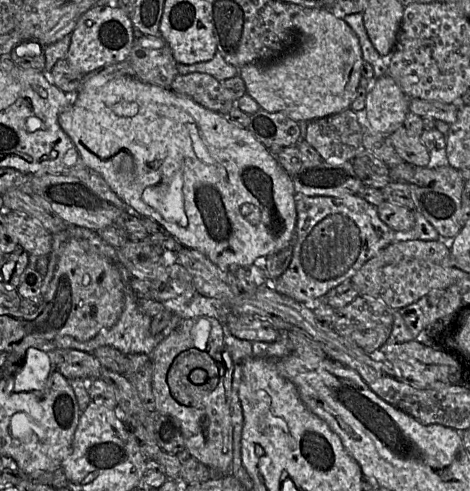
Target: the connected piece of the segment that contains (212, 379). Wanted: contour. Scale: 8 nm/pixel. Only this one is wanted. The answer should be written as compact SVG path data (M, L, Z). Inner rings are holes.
M190 348L180 353L172 362L167 374L167 383L172 396L180 404L187 407L197 407L216 389L220 378L220 364L206 351L198 348ZM195 369L202 369L207 373L207 381L205 383L197 385L190 381L190 374Z

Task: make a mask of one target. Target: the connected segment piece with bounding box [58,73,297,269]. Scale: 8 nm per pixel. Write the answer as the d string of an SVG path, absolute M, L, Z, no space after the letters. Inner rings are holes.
M97 73L79 89L77 95L75 96L71 95L69 97L71 97L71 100L74 98L75 101L73 102L71 107L67 108L66 110L60 113L58 117L58 122L61 128L64 130L64 132L70 137L70 139L74 143L75 147L77 148L82 158L84 165L90 171L99 174L106 181L106 183L113 190L113 192L121 200L123 200L127 204L127 206L129 206L128 208L132 208L134 210L135 214L137 214L140 217L151 218L160 225L162 225L167 230L167 232L170 235L172 235L183 247L192 248L203 253L206 257L208 257L214 264L216 264L220 268L235 269L235 267L249 267L252 264L254 264L255 261L257 260L264 261L266 256L277 253L292 244L296 232L296 221L297 221L297 213L296 213L295 198L294 198L296 192L294 190L292 178L278 163L273 153L268 148L266 148L261 142L259 142L249 131L248 128L243 128L242 126L233 124L228 120L227 117L222 116L217 112L214 112L212 110L209 110L201 106L192 99L172 91L170 88L162 88L160 86L147 84L138 80L135 77L114 78L114 77L105 77L102 74ZM126 156L131 156L134 162L134 169L132 172L121 171L120 165Z

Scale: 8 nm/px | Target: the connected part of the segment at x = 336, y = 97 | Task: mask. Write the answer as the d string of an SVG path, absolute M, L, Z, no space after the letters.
M305 8L292 17L292 26L299 40L289 52L272 62L250 63L239 69L246 93L261 109L282 112L297 122L312 121L348 109L356 95L364 63L357 35L343 19L322 8Z

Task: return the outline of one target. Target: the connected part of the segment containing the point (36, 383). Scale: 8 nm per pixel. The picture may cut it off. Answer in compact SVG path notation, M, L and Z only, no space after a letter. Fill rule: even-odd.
M31 347L26 352L24 363L15 372L13 392L39 392L52 372L48 354Z

